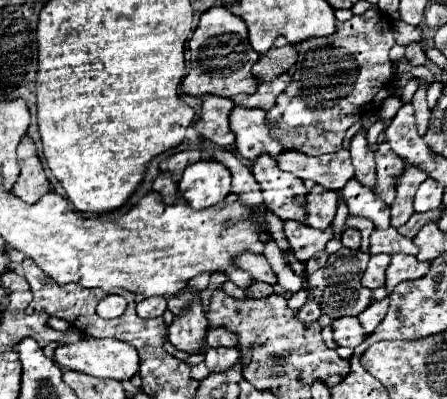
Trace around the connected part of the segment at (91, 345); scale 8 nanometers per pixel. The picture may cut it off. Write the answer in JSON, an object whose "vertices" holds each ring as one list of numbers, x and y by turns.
{"vertices":[[92,338,92,340,80,340,74,344,60,344,54,350,54,362,76,372,84,372,96,378,114,378,114,380,130,380,138,372,138,352,134,346,110,340,110,338]]}

